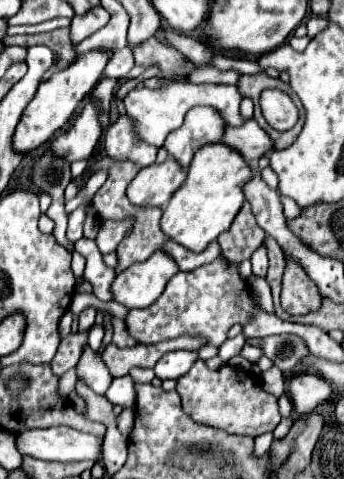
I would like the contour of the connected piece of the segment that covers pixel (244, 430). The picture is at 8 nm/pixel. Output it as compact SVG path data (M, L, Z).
M197 360L191 370L177 380L177 394L181 396L185 414L189 414L195 422L229 434L255 438L275 430L281 420L277 398L263 390L259 376L253 370L243 370L231 364L225 364L219 370L209 370L203 360Z

